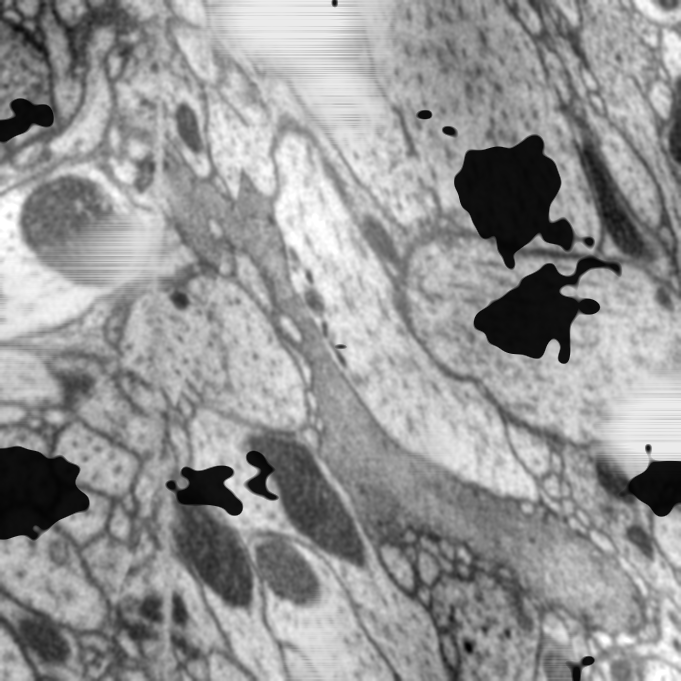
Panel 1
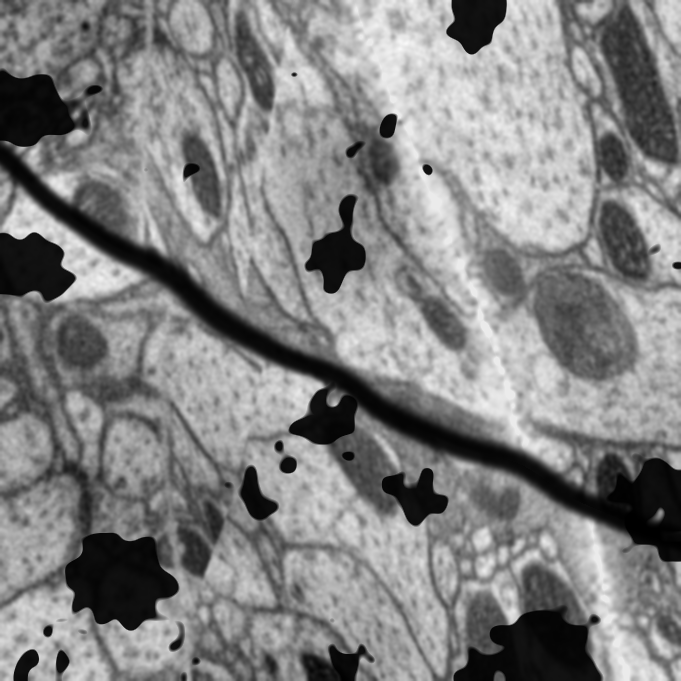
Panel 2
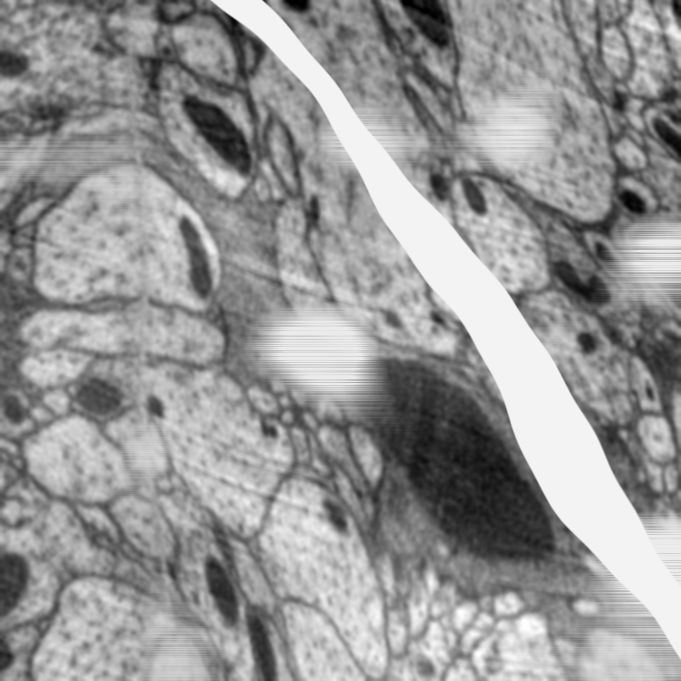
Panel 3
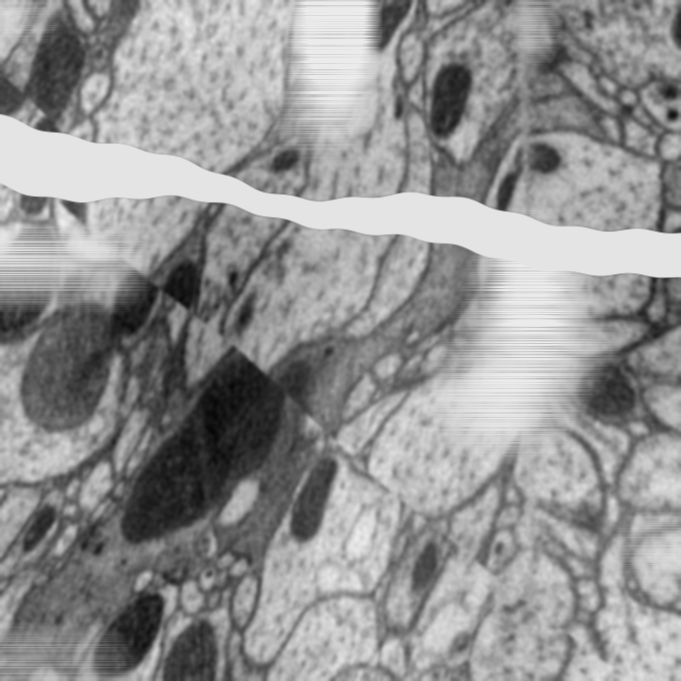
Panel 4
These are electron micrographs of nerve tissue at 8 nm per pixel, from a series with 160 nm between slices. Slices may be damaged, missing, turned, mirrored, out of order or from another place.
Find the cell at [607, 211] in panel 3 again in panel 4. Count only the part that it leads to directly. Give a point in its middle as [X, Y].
[204, 80]

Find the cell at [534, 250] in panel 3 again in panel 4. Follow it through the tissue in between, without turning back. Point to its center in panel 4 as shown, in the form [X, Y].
[264, 184]

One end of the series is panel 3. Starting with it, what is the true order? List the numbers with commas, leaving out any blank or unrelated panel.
3, 4, 2, 1

